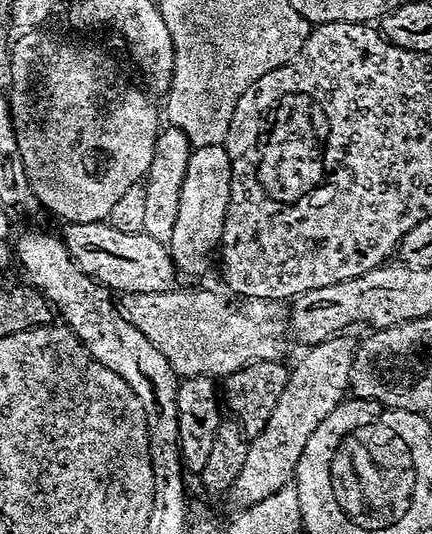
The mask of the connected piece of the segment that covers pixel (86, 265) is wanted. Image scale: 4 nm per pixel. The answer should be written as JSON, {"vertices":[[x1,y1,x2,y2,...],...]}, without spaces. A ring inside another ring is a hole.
{"vertices":[[105,221,78,225,69,223,64,228,65,246,77,265,114,294,167,293,176,286,173,284,179,278,179,270,169,253,168,244,153,239,151,235,145,232,117,231]]}

